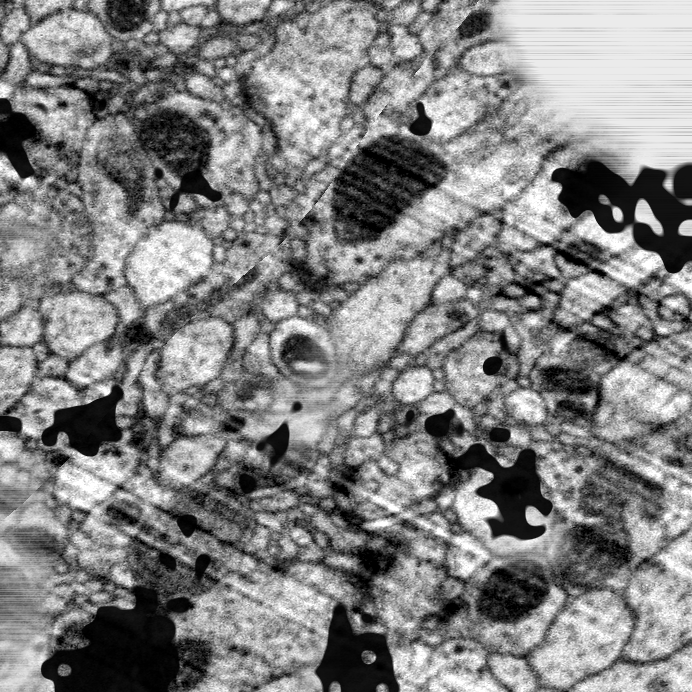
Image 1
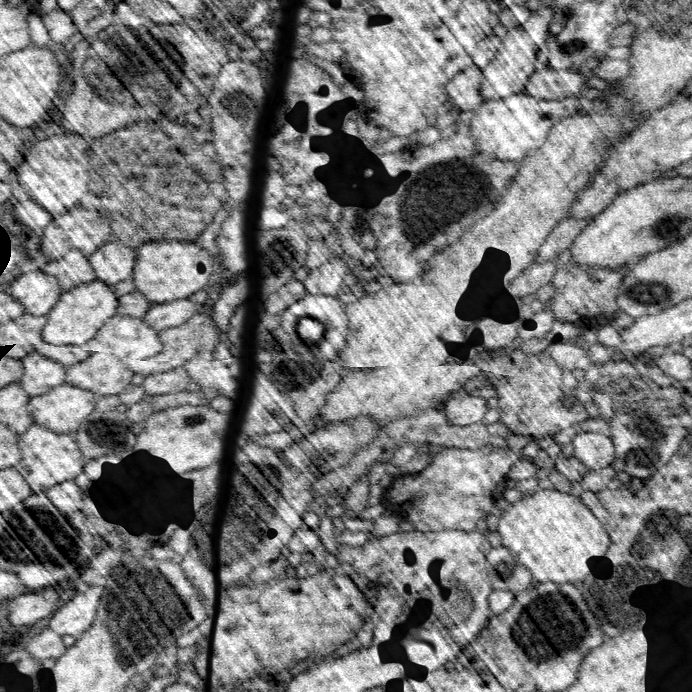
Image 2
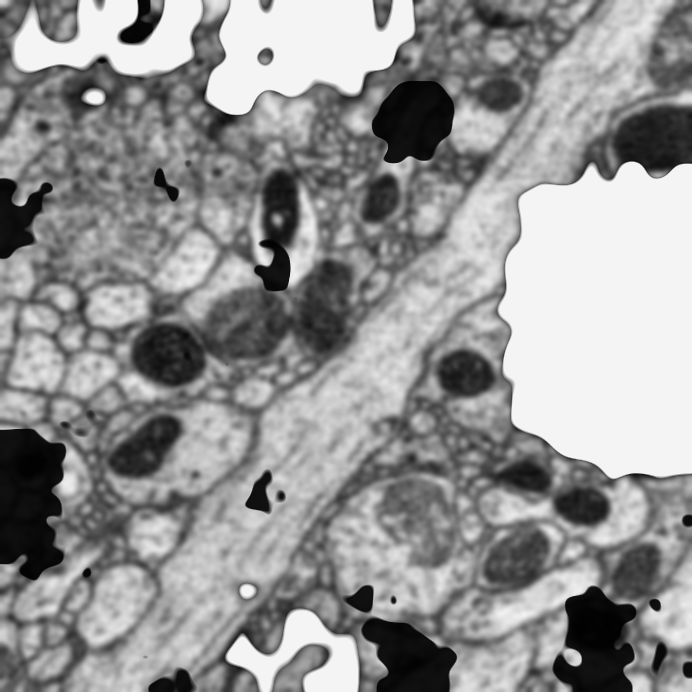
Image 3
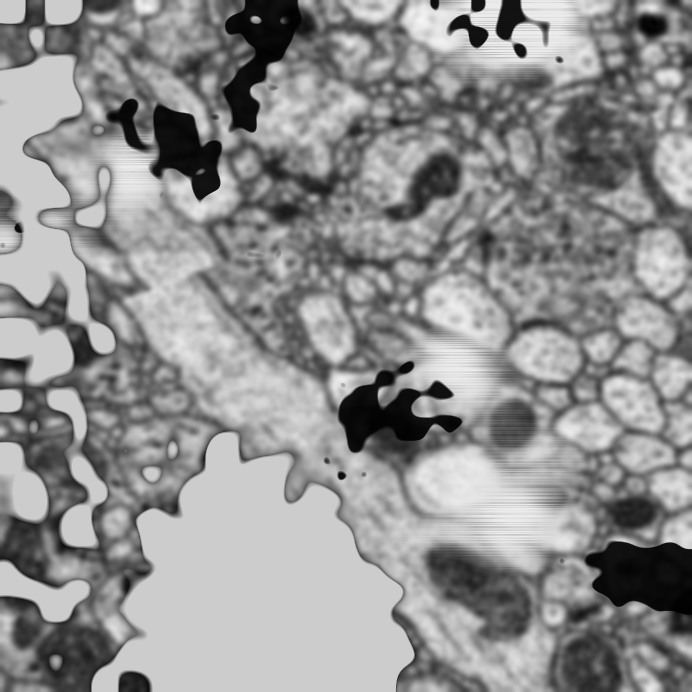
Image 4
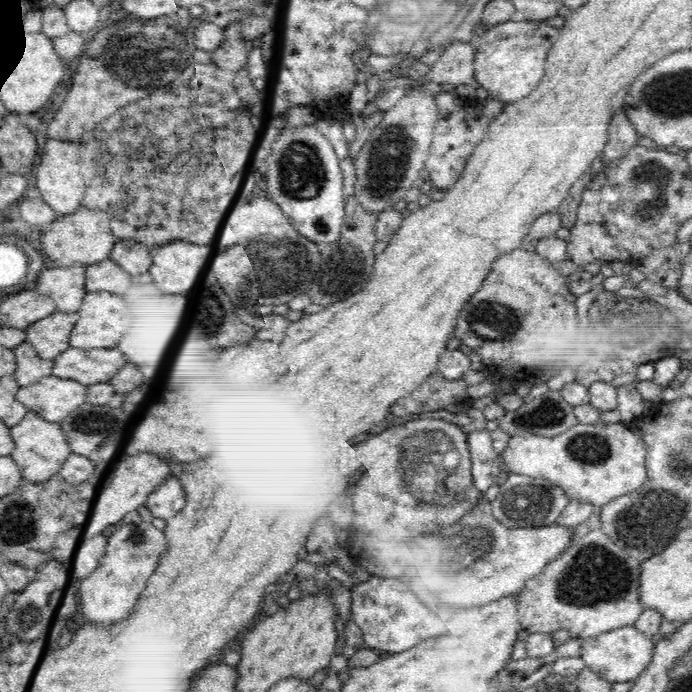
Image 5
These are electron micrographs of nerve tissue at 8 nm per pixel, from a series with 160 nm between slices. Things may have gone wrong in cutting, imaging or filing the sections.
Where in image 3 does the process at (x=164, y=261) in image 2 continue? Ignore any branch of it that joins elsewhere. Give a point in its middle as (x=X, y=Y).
(x=110, y=306)

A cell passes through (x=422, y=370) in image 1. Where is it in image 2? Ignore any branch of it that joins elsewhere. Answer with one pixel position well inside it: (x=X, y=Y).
(x=462, y=410)

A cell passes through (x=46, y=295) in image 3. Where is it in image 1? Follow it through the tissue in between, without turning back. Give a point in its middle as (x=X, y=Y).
(x=26, y=328)

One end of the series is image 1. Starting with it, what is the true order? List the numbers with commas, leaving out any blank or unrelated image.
1, 2, 4, 5, 3

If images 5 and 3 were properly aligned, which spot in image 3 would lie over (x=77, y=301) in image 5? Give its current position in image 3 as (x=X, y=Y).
(x=10, y=337)

